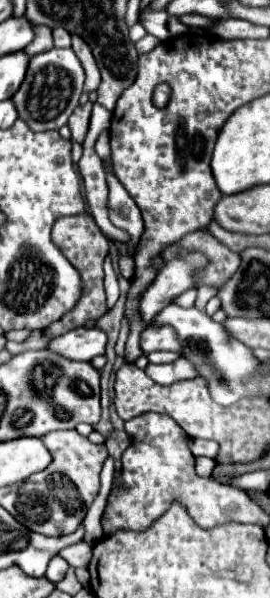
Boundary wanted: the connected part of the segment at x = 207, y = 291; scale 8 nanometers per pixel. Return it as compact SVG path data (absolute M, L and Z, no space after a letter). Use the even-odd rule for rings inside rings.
M211 285L199 287L199 289L197 289L197 301L195 301L195 307L201 309L201 311L205 311L205 303L207 303L211 297L215 297L217 293L219 293L217 287L211 287Z

